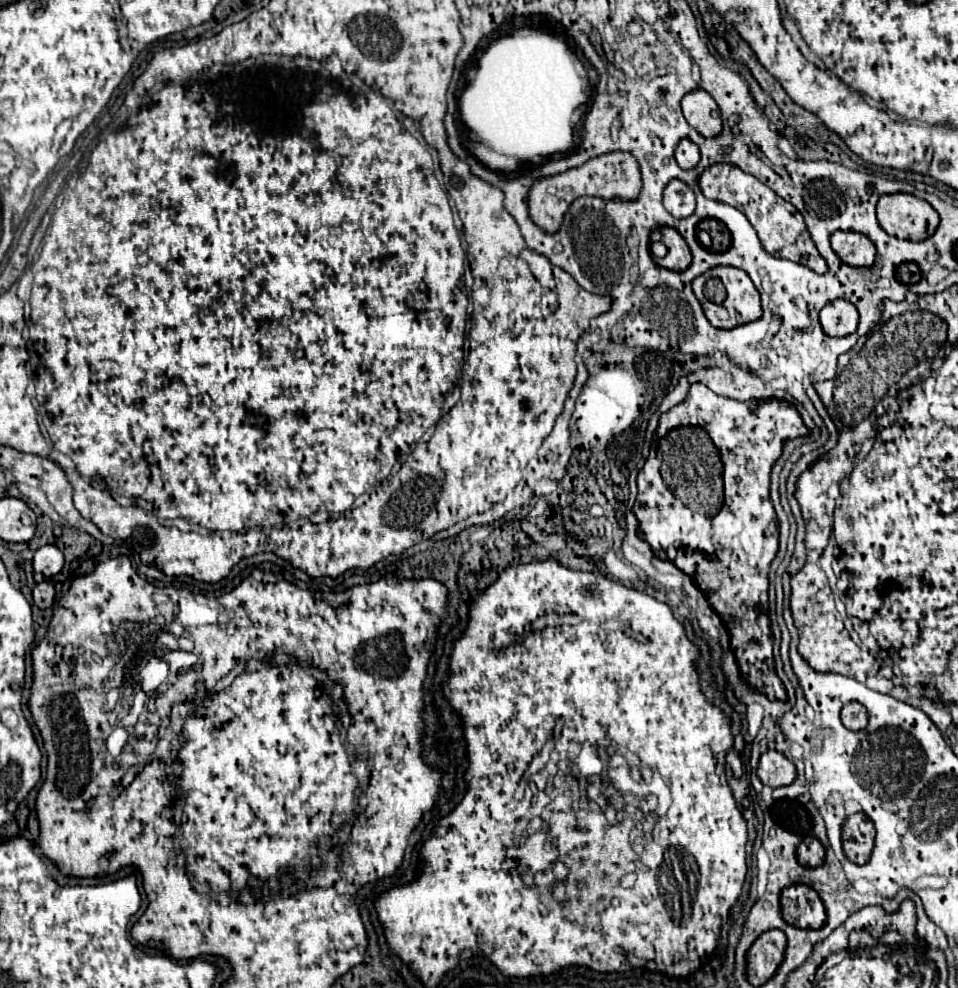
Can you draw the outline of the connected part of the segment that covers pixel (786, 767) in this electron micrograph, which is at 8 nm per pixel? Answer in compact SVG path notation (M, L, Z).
M768 750L760 756L756 774L762 780L762 784L770 788L778 788L778 786L790 784L796 778L796 766L784 754L776 750Z

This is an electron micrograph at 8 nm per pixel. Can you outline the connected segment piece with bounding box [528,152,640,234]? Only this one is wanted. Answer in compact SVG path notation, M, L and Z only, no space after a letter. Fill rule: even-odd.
M610 152L602 154L598 158L588 160L580 168L572 168L566 172L541 178L534 182L528 204L530 204L530 216L532 220L544 230L544 232L558 232L562 218L570 204L580 196L596 196L600 198L622 198L632 200L640 192L640 166L634 160L632 154L624 152Z

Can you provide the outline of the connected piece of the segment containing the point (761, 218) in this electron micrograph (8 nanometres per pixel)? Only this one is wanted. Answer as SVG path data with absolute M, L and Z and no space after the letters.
M712 164L700 176L700 190L706 198L730 204L730 206L738 208L740 212L744 212L746 218L750 220L750 224L756 228L762 246L770 254L800 262L818 274L824 274L828 270L828 264L818 254L818 250L816 250L816 246L808 234L808 228L804 224L802 214L790 202L782 200L766 184L762 184L758 178L754 178L752 174L742 172L734 164Z

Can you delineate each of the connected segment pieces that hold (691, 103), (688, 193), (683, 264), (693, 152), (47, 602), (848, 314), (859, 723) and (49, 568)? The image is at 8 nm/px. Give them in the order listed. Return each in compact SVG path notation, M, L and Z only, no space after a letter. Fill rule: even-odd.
M692 90L682 98L682 112L690 126L694 126L702 136L712 138L722 130L720 108L706 90Z
M672 180L664 188L664 208L674 218L688 218L696 208L696 196L684 182Z
M660 226L656 230L652 230L654 236L652 240L658 240L662 242L666 248L668 248L668 254L664 258L654 258L654 262L662 268L668 268L668 270L686 270L692 262L692 254L690 254L690 248L688 244L684 242L684 238L678 234L676 228L670 228L670 226Z
M682 138L678 144L676 144L676 162L680 168L684 170L690 170L694 168L698 162L700 162L700 152L698 152L698 146L690 140L690 138Z
M40 582L34 588L34 602L38 608L50 608L54 604L54 586L50 582Z
M848 300L828 302L820 312L820 324L828 336L848 336L858 328L858 310Z
M848 702L842 708L842 724L848 730L864 730L868 724L868 712L860 702Z
M46 544L34 554L34 570L44 574L46 578L58 574L64 566L64 554L54 544Z

